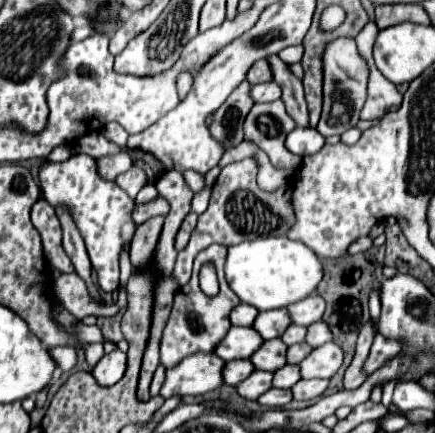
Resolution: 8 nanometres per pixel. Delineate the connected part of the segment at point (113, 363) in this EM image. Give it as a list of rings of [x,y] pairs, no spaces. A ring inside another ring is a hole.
[[[113,350],[111,354],[105,354],[99,364],[93,368],[93,376],[101,386],[111,386],[119,382],[127,368],[127,354],[121,350]]]

